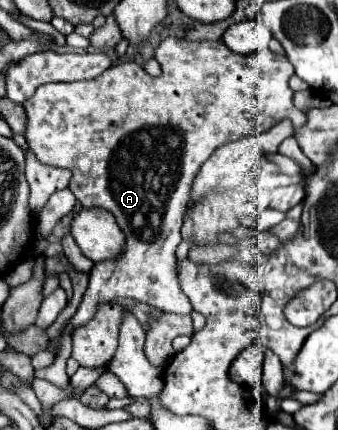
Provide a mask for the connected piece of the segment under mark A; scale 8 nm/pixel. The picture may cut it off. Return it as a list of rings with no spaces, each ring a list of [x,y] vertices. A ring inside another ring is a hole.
[[[166,38],[156,48],[154,58],[162,66],[162,74],[158,78],[148,76],[134,62],[124,62],[114,64],[94,80],[40,86],[34,96],[22,104],[28,116],[24,136],[36,158],[42,164],[72,170],[74,176],[70,180],[70,190],[80,204],[84,208],[98,206],[112,212],[126,236],[126,246],[116,258],[98,262],[90,270],[88,290],[84,292],[78,312],[68,322],[66,330],[86,324],[94,316],[98,304],[112,302],[114,298],[132,298],[162,312],[190,314],[190,300],[178,286],[174,252],[182,240],[182,220],[188,210],[192,182],[202,162],[206,162],[206,158],[210,158],[222,142],[250,134],[250,130],[268,130],[282,118],[290,118],[296,128],[306,122],[306,116],[292,106],[294,92],[286,80],[290,80],[294,68],[286,56],[270,50],[242,56],[230,52],[224,42]]]

